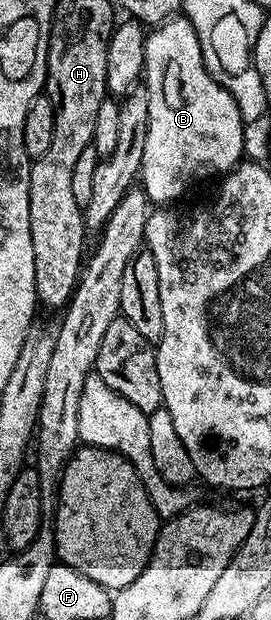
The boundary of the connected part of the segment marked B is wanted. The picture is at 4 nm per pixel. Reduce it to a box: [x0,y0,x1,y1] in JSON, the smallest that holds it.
[139,16,246,204]

